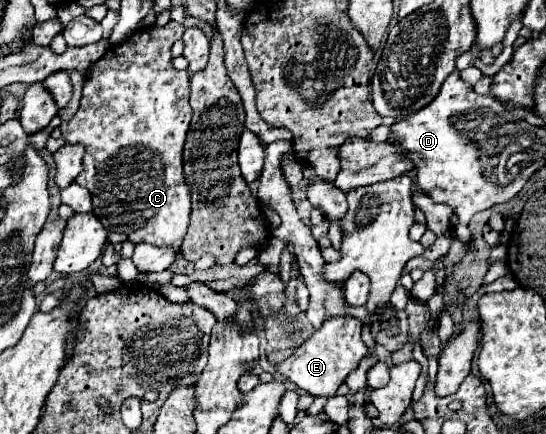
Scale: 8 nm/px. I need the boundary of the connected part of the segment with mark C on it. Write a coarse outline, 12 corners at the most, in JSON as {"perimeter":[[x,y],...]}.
{"perimeter":[[184,26],[136,30],[88,68],[62,138],[118,244],[180,248]]}

